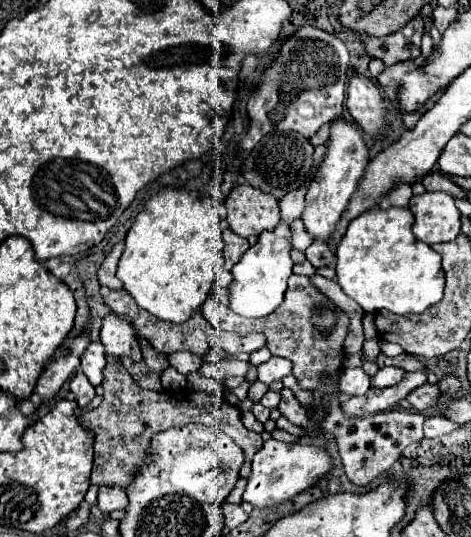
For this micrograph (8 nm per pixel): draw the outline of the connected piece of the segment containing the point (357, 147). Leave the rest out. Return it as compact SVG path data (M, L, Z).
M337 118L331 122L329 128L329 138L327 138L327 152L323 156L323 162L319 166L317 176L311 180L307 194L305 194L305 212L303 212L303 222L307 226L307 232L313 238L321 238L329 242L333 228L337 226L341 212L347 208L351 194L355 192L365 166L369 162L369 152L363 142L361 132L351 126L345 118Z

